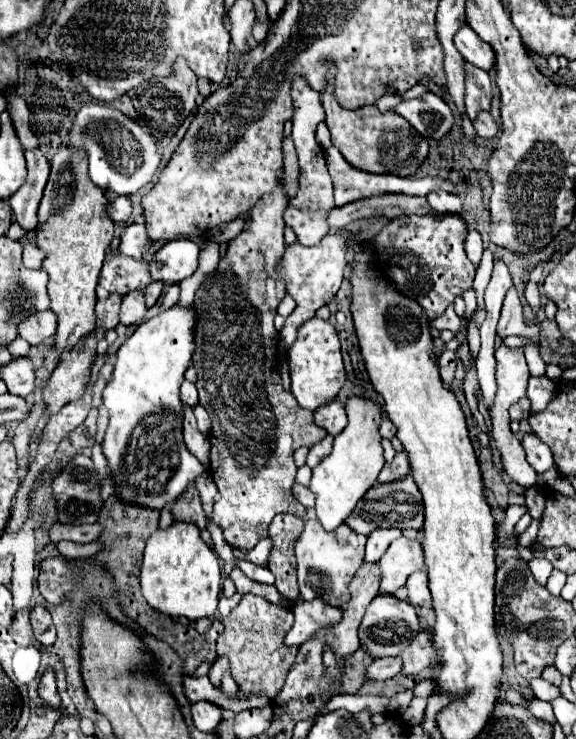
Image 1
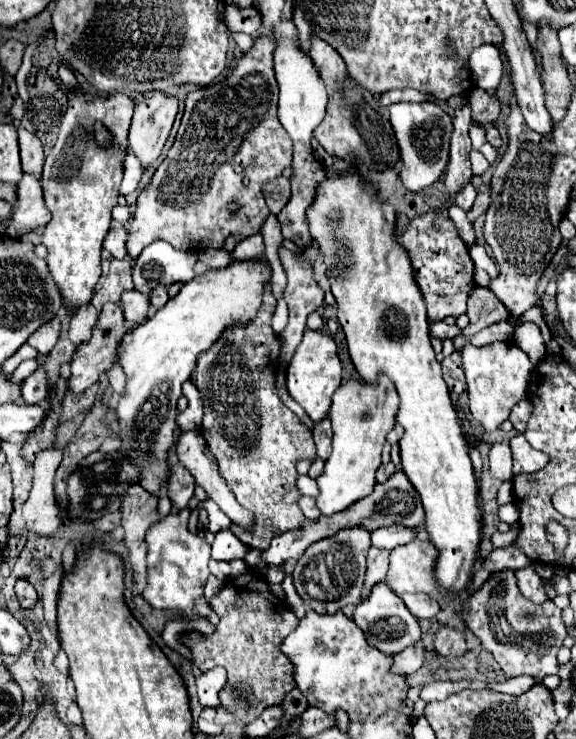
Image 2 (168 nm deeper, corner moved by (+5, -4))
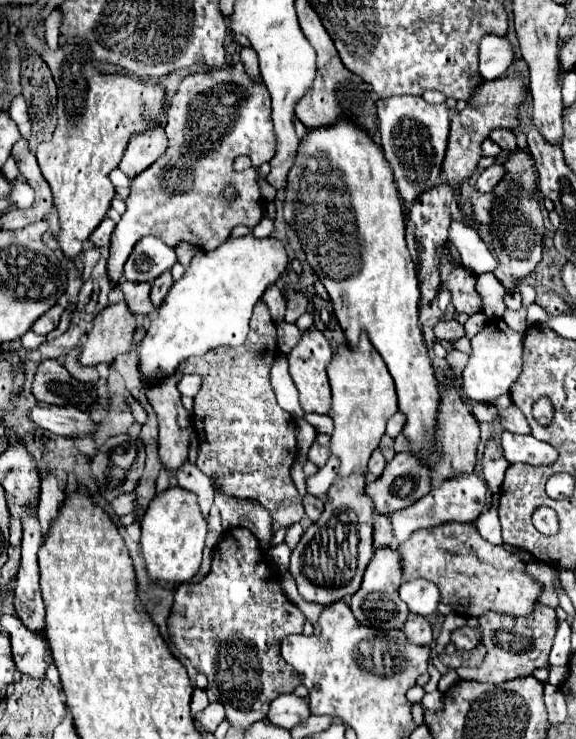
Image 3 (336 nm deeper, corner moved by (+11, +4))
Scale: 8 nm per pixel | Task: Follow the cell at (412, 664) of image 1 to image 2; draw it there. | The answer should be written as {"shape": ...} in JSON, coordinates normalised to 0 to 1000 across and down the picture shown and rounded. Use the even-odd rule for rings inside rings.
{"shape":[[[766,848],[755,859],[755,881],[762,886],[786,886],[786,889],[797,889],[797,886],[807,886],[811,884],[811,876],[807,876],[807,862],[780,848]]]}

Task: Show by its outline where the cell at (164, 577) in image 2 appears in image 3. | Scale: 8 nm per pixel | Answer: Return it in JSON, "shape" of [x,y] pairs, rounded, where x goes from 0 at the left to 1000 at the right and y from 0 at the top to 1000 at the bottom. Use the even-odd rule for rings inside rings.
{"shape":[[[297,659],[273,670],[248,702],[245,702],[245,751],[252,756],[255,775],[276,789],[321,789],[332,786],[349,765],[349,748],[356,737],[359,710],[342,683],[342,670],[314,659]]]}

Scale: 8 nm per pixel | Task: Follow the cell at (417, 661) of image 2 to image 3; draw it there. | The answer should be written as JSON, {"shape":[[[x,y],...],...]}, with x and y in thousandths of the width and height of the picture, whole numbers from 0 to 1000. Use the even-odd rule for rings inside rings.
{"shape":[[[717,832],[707,843],[703,843],[703,862],[710,865],[710,870],[717,873],[748,873],[748,846],[738,835]]]}

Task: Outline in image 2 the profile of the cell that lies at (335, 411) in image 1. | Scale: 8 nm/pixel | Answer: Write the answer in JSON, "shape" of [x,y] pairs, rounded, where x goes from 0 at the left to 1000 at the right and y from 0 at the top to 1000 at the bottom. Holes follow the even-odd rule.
{"shape":[[[561,567],[561,570],[554,570],[547,575],[543,594],[547,594],[547,602],[550,602],[550,618],[568,624],[568,618],[575,616],[575,594],[578,594],[578,583],[575,583],[575,570],[571,567]]]}

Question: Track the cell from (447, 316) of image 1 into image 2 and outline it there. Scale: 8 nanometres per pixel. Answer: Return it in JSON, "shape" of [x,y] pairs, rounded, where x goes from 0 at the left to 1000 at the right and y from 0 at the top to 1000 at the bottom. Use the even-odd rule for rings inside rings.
{"shape":[[[759,434],[745,445],[748,445],[748,453],[759,456],[759,459],[766,459],[766,461],[769,459],[790,459],[800,451],[800,445],[793,440],[776,440],[773,434]]]}

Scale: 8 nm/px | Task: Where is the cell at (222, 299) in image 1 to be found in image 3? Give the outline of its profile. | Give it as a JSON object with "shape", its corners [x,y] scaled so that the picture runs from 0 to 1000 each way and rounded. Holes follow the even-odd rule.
{"shape":[[[453,405],[436,429],[436,448],[418,470],[377,470],[314,491],[314,505],[349,507],[352,521],[339,535],[335,572],[345,594],[342,632],[370,643],[387,667],[411,675],[453,681],[474,702],[474,721],[519,708],[530,697],[523,670],[505,648],[505,629],[516,618],[516,572],[481,548],[467,502],[481,480],[477,437]]]}

